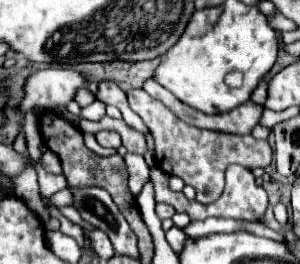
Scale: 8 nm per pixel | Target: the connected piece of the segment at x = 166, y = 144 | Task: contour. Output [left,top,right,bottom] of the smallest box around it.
[126,89,272,203]

